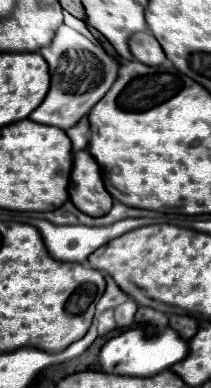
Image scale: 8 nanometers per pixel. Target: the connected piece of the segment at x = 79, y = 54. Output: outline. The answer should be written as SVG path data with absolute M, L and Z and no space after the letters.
M62 25L54 41L38 53L46 59L50 67L52 83L46 99L32 111L28 119L42 125L54 125L60 129L72 127L76 119L88 115L88 111L104 97L104 93L112 87L112 83L118 77L118 63L110 59L110 55L102 47L94 45L90 39L70 29L68 25Z

